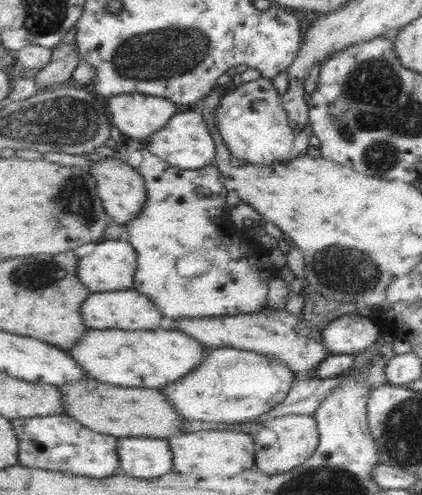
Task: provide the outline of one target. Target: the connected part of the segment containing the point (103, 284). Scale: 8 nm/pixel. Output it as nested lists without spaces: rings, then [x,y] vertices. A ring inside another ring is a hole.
[[[102,240],[91,253],[81,257],[77,272],[92,292],[129,290],[136,284],[137,258],[139,253],[131,241]]]

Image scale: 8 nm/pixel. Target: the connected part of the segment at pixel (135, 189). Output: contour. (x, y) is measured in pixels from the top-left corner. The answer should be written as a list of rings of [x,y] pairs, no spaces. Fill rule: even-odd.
[[[113,156],[96,158],[90,172],[97,177],[97,190],[112,219],[118,224],[125,225],[133,222],[137,216],[141,216],[149,195],[147,195],[147,186],[145,186],[145,179],[140,169],[129,166],[124,159]]]

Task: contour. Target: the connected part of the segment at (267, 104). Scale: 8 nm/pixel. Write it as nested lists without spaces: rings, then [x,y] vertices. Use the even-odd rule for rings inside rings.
[[[262,77],[260,80],[241,83],[220,98],[213,113],[215,124],[232,158],[259,166],[273,166],[289,164],[295,157],[293,148],[297,132],[289,126],[283,100],[272,80]]]

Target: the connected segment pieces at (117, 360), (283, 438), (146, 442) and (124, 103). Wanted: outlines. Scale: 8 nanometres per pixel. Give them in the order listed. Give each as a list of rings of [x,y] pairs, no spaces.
[[[167,326],[143,331],[90,328],[69,353],[85,367],[87,378],[122,387],[159,389],[195,372],[207,358],[209,346],[189,333]]]
[[[285,415],[265,418],[249,427],[249,433],[256,440],[256,468],[268,476],[285,474],[313,456],[320,444],[320,428],[312,415]]]
[[[117,437],[120,473],[136,478],[157,479],[175,469],[168,439]]]
[[[117,94],[107,98],[113,125],[127,138],[147,141],[179,112],[176,102],[145,94]]]

